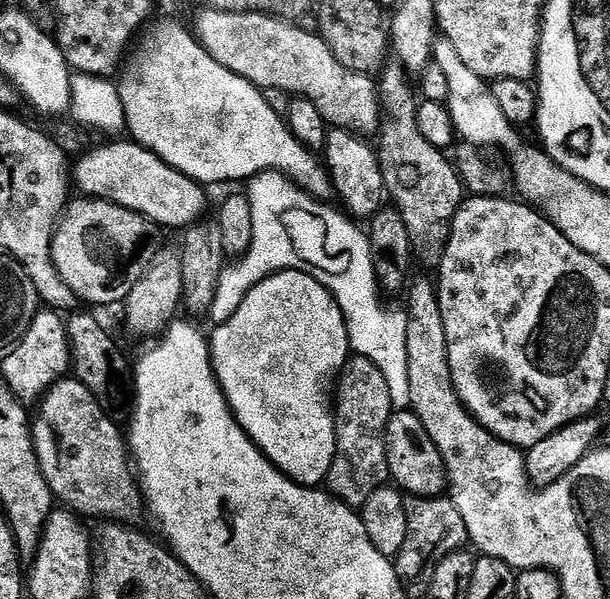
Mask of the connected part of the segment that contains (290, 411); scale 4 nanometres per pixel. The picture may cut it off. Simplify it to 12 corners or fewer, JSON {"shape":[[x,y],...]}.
{"shape":[[263,279],[213,328],[241,434],[314,489],[338,447],[322,386],[352,348],[333,299]]}

